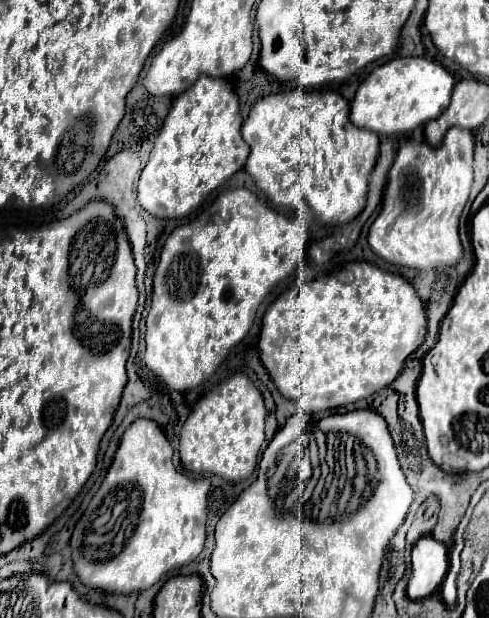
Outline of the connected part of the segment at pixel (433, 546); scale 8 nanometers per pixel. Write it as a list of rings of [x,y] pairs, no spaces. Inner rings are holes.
[[[433,536],[417,540],[411,552],[411,578],[407,584],[409,600],[421,600],[435,594],[449,568],[447,548]]]

